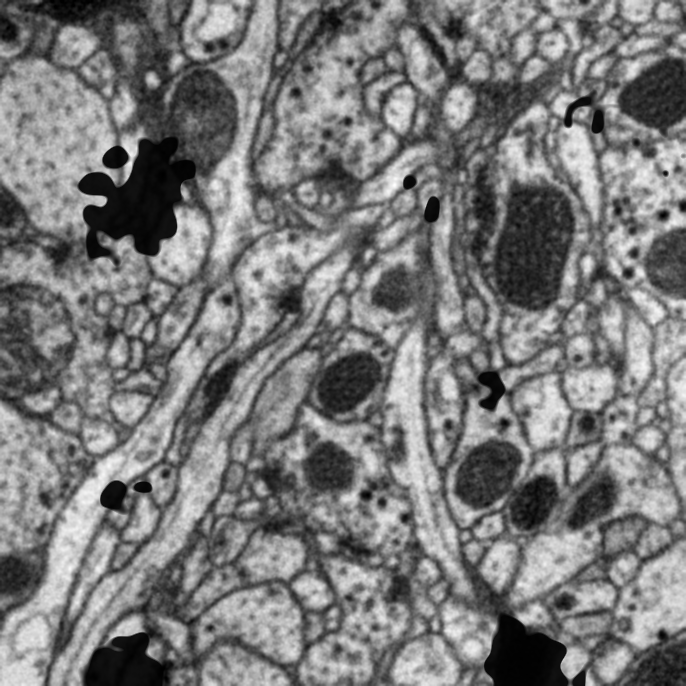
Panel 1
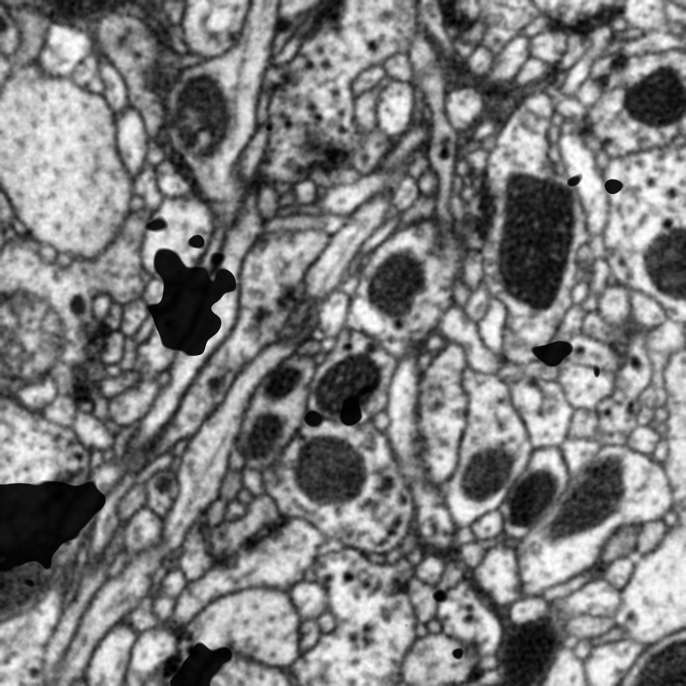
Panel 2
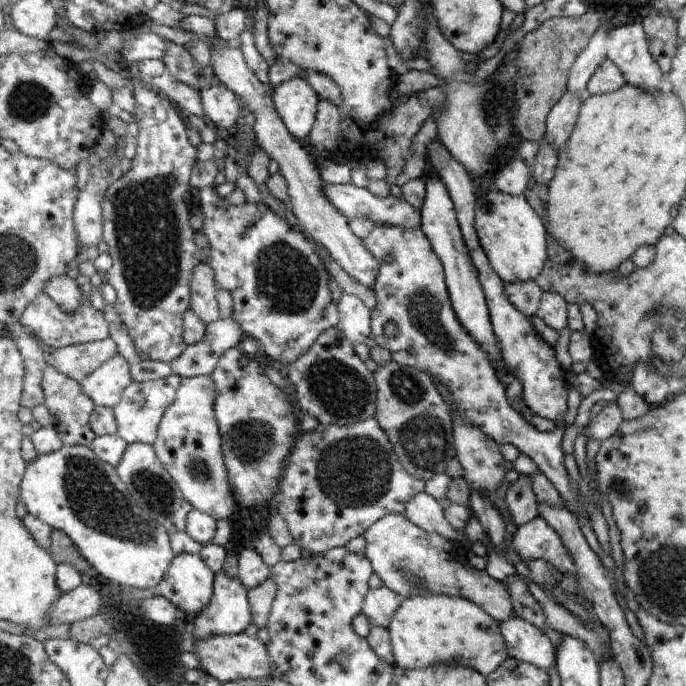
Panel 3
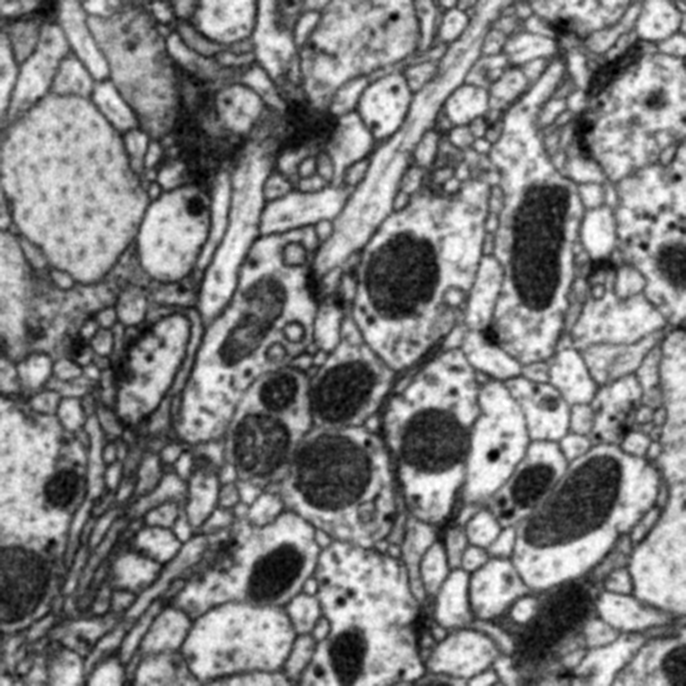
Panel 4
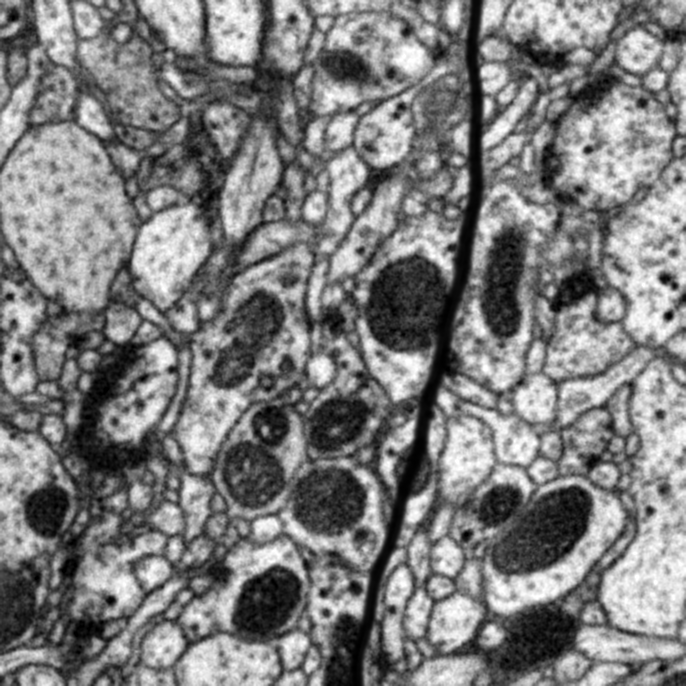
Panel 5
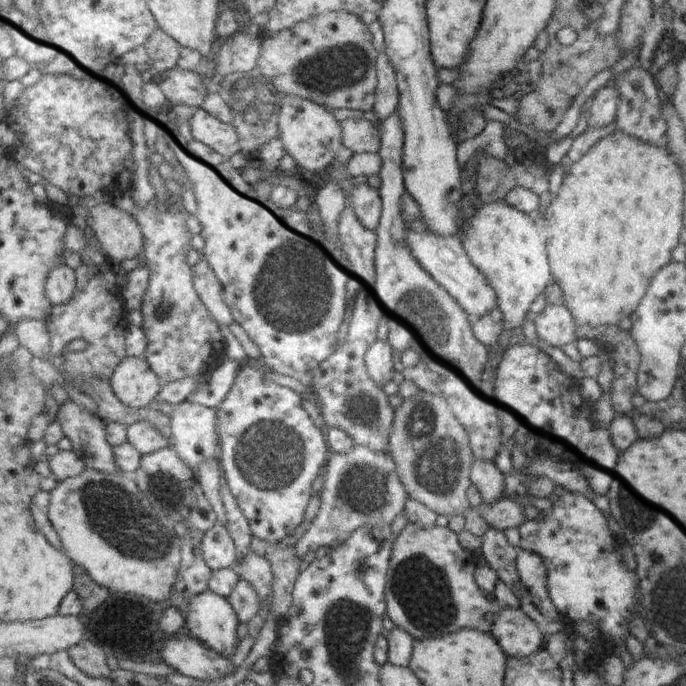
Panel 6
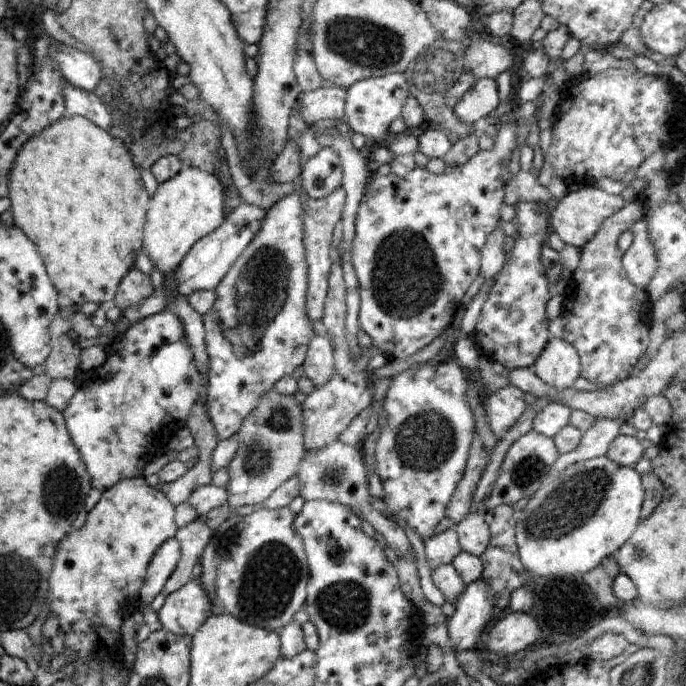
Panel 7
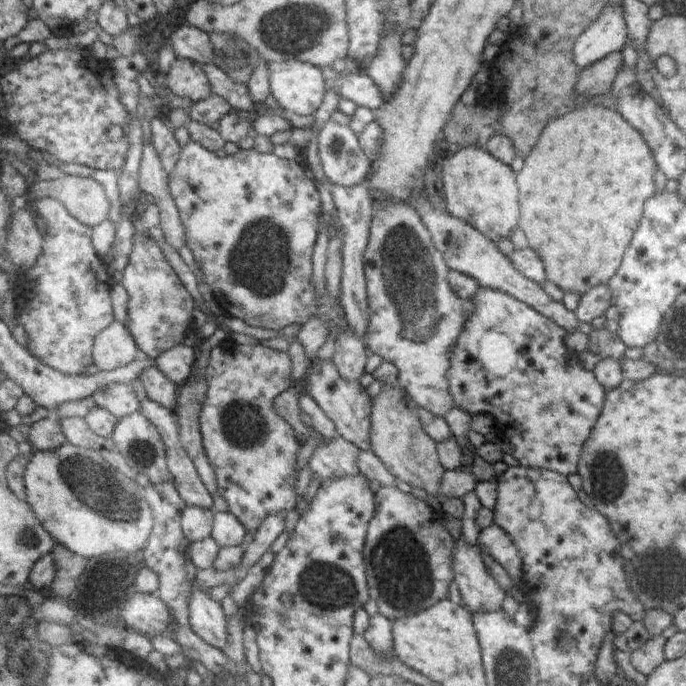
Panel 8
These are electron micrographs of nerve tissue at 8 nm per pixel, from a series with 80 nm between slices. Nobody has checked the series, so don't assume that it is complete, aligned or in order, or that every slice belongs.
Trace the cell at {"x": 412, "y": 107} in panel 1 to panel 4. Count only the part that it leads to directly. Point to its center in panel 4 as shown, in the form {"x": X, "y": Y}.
{"x": 383, "y": 107}

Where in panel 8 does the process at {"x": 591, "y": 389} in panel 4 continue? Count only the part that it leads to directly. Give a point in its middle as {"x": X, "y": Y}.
{"x": 113, "y": 347}

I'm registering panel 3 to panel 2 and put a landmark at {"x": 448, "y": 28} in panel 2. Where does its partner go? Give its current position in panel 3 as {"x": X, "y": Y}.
{"x": 237, "y": 28}

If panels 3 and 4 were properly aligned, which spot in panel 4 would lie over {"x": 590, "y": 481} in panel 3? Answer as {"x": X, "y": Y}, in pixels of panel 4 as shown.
{"x": 95, "y": 481}

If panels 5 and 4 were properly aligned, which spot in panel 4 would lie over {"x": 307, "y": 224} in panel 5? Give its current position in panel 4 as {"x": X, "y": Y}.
{"x": 310, "y": 197}

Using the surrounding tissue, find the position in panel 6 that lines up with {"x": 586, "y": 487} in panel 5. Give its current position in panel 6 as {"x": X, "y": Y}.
{"x": 81, "y": 475}

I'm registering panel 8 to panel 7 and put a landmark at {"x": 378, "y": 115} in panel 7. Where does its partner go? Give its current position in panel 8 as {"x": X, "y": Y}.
{"x": 289, "y": 99}

